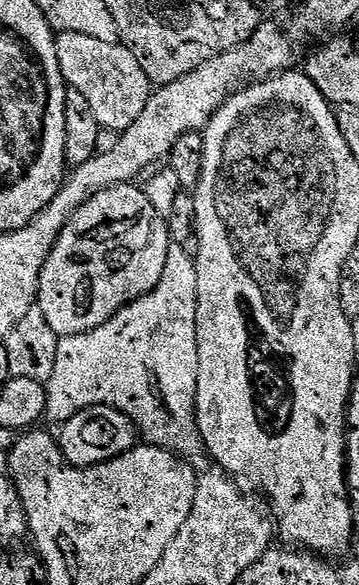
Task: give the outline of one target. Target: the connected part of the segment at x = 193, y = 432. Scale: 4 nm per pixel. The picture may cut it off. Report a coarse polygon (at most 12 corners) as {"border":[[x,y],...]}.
{"border":[[197,274],[59,338],[46,417],[111,406],[204,457]]}

